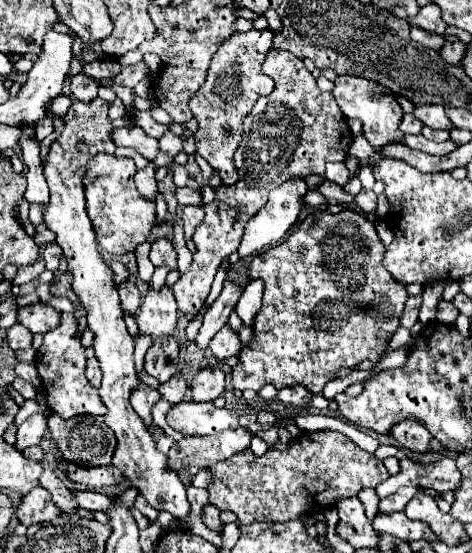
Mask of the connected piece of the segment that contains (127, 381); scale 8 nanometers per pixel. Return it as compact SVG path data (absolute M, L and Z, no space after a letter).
M94 98L92 102L74 102L64 116L64 132L52 144L48 162L44 164L44 176L50 186L50 206L44 212L46 226L56 234L58 246L64 250L68 260L68 274L72 276L72 290L80 298L86 308L88 328L94 332L94 350L100 362L100 370L104 374L100 386L100 398L108 408L104 420L114 430L118 446L112 458L112 464L130 480L132 486L140 490L140 494L152 504L156 510L166 510L178 518L184 518L190 512L190 504L186 500L186 488L180 482L176 472L168 472L166 456L158 452L154 438L146 430L142 418L134 412L128 402L132 388L140 384L134 366L134 338L130 336L122 312L120 298L116 292L116 284L112 284L112 268L98 252L96 232L86 214L86 204L82 196L82 176L86 172L86 164L100 152L114 154L116 146L110 138L112 122L108 118L110 104L102 98Z

